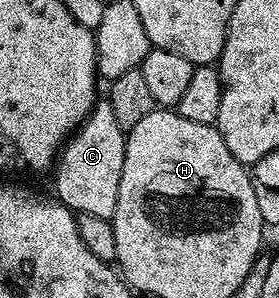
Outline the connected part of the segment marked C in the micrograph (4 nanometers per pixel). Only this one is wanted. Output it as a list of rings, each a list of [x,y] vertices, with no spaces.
[[[110,101],[95,102],[86,121],[66,139],[53,167],[53,193],[58,201],[78,214],[113,219],[116,196],[120,196],[120,172],[124,172],[126,136]]]

